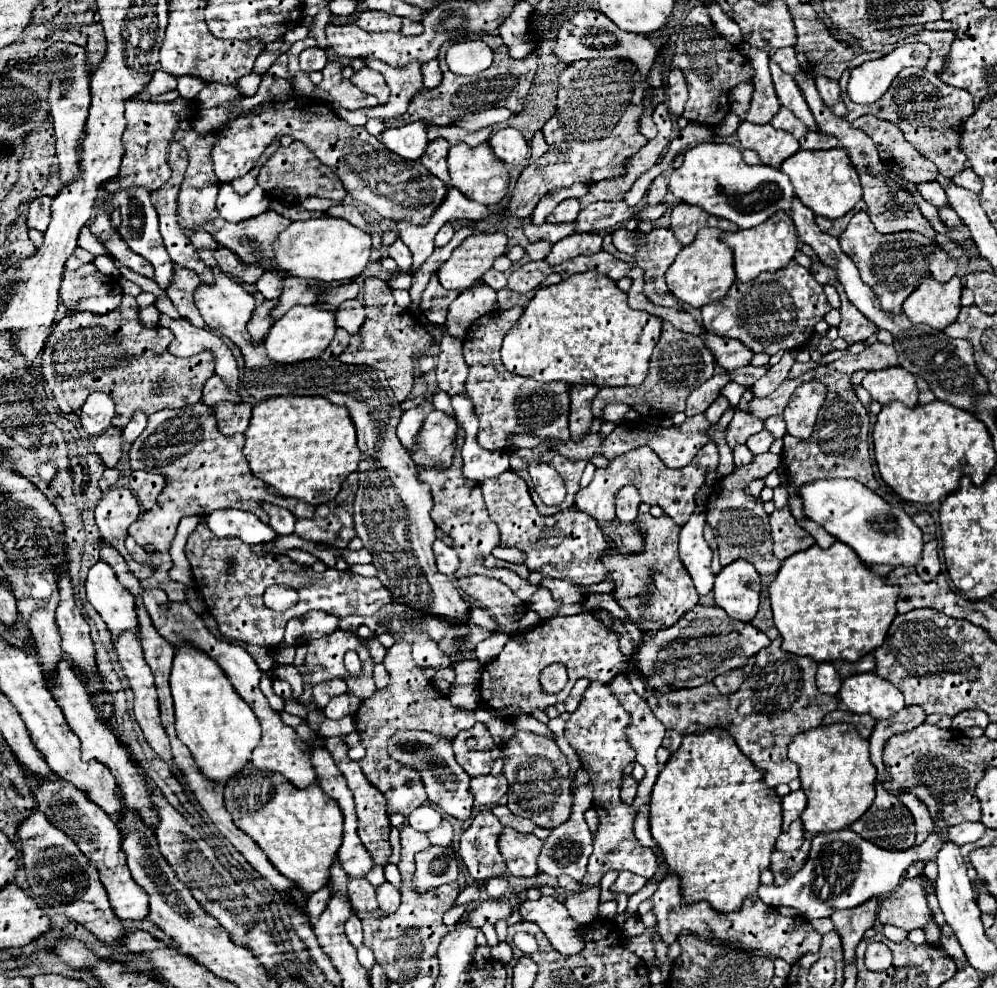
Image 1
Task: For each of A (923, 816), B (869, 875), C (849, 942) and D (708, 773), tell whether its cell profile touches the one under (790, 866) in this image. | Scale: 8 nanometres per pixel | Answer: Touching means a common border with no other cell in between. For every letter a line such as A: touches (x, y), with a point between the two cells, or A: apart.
A: apart
B: touches (802, 865)
C: apart
D: touches (770, 857)

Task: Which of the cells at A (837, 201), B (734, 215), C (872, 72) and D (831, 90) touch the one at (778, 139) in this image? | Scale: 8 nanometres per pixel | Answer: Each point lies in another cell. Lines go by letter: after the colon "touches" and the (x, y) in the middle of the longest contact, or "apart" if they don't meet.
A: touches (788, 157)
B: touches (768, 165)
C: apart
D: apart

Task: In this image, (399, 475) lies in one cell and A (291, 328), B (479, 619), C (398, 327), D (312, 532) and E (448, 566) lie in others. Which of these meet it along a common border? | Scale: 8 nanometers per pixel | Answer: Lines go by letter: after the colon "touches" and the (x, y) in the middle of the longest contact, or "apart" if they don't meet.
A: touches (285, 363)
B: touches (468, 614)
C: touches (372, 368)
D: touches (353, 504)
E: touches (436, 563)

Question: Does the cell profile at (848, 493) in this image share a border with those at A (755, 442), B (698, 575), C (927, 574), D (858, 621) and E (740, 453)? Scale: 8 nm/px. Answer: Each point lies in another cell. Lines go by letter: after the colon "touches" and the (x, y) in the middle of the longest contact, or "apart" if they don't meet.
A: apart
B: apart
C: touches (921, 555)
D: touches (852, 550)
E: apart

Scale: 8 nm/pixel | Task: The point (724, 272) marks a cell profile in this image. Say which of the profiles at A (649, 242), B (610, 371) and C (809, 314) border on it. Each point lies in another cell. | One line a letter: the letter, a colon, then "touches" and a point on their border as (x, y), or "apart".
A: touches (665, 279)
B: apart
C: touches (719, 299)

